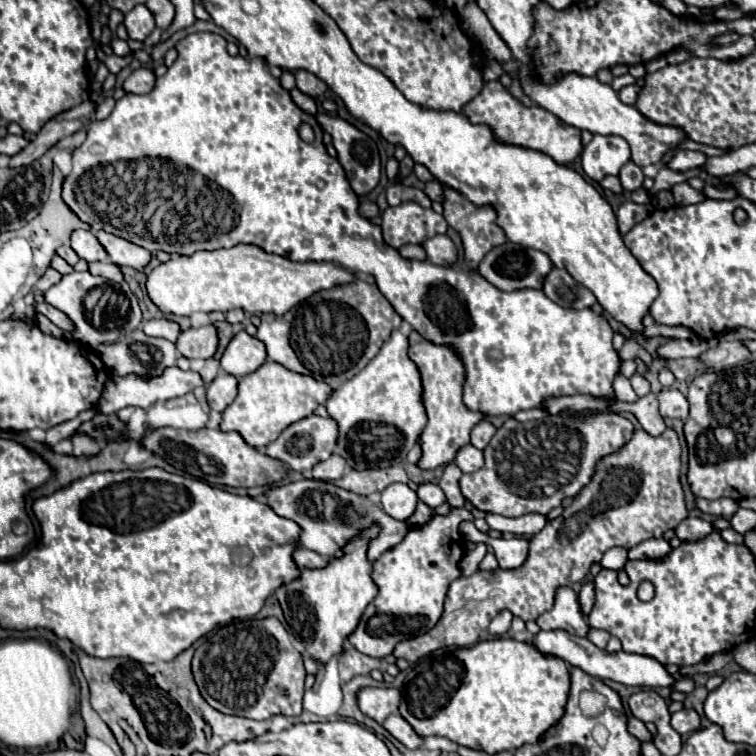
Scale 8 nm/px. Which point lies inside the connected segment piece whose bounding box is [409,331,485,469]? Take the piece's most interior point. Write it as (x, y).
(450, 422)

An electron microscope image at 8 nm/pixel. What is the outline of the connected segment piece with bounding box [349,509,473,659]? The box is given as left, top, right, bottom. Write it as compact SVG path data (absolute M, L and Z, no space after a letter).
M451 509L447 515L433 515L429 523L413 527L397 547L373 563L371 579L379 593L349 637L357 651L383 659L393 653L399 641L413 639L435 627L443 613L447 587L461 577L459 561L465 555L465 539L459 533L459 523L465 519L473 519L467 509Z

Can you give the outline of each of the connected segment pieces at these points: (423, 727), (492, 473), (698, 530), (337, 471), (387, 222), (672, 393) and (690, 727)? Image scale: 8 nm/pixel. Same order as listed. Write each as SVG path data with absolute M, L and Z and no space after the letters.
M497 637L471 647L445 647L411 665L401 687L399 713L421 737L441 735L469 749L495 755L505 749L519 749L525 743L537 743L537 739L563 717L567 695L569 669L563 659L547 657L531 643Z
M565 409L541 421L519 423L509 417L483 449L485 465L475 473L463 473L459 487L463 497L485 513L519 517L525 513L547 515L563 499L575 497L591 479L595 459L617 451L633 435L629 419L617 413L579 413Z
M687 517L687 519L683 519L683 523L679 523L679 527L675 527L675 535L681 541L703 539L711 531L713 531L713 525L701 517Z
M333 453L329 459L325 459L325 461L319 461L311 471L313 471L313 477L315 479L339 479L341 475L343 475L343 471L345 471L345 459L343 457L339 457L337 453Z
M401 203L387 207L381 217L383 239L393 249L407 243L423 243L425 239L445 233L447 221L433 209L425 209L417 203Z
M661 389L659 391L659 413L663 417L673 417L673 419L687 419L689 413L689 403L685 395L677 389Z
M689 709L689 711L681 711L681 713L673 713L671 725L677 733L687 735L691 731L697 731L701 727L701 721L699 721L699 715L693 709Z

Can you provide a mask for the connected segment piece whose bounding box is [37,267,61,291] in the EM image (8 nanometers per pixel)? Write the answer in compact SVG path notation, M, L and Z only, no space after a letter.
M49 267L49 269L45 271L45 275L37 281L37 287L39 287L41 291L47 291L47 289L49 289L51 285L55 285L59 279L61 279L61 273L55 271L53 267Z

